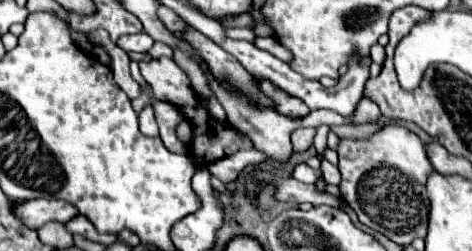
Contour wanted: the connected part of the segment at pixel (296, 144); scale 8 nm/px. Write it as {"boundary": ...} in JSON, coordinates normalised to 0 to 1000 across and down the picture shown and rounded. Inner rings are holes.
{"boundary":[[[625,514],[617,538],[621,602],[650,602],[663,578],[667,514]]]}

